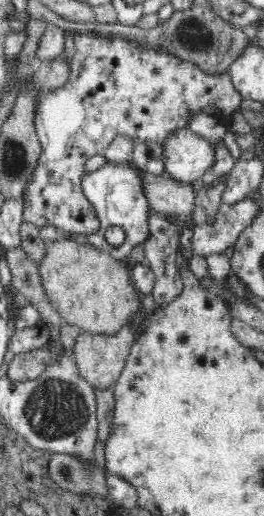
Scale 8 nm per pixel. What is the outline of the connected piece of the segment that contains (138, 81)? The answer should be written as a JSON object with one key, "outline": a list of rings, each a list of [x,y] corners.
{"outline":[[[74,31],[74,44],[76,47],[76,52],[70,61],[68,82],[64,84],[62,88],[58,88],[58,90],[52,90],[52,92],[45,94],[45,96],[40,96],[40,100],[38,100],[38,106],[36,106],[36,118],[34,125],[36,125],[37,136],[42,146],[42,153],[34,179],[32,180],[32,183],[25,188],[26,194],[24,194],[25,206],[23,213],[23,222],[29,222],[30,224],[38,226],[39,228],[41,226],[47,226],[50,224],[50,226],[56,226],[56,228],[63,233],[63,236],[70,237],[78,234],[90,236],[90,234],[98,232],[98,229],[101,225],[94,208],[91,206],[91,203],[86,199],[86,197],[84,197],[81,187],[83,175],[86,173],[85,163],[87,160],[93,156],[96,156],[96,154],[103,153],[103,151],[118,136],[126,136],[133,142],[154,142],[163,145],[164,143],[168,142],[173,134],[176,134],[178,131],[183,129],[189,129],[188,126],[190,126],[190,120],[192,120],[196,114],[207,114],[208,116],[215,118],[220,123],[228,125],[230,119],[232,118],[232,114],[239,110],[239,106],[244,99],[242,98],[240,91],[234,87],[232,77],[228,72],[220,74],[208,74],[193,62],[177,57],[167,47],[163,47],[158,51],[154,50],[154,48],[142,48],[142,46],[138,46],[136,42],[132,42],[132,40],[126,40],[126,38],[111,38],[106,37],[105,35],[95,35],[94,33],[90,34],[87,32],[76,31]]]}

